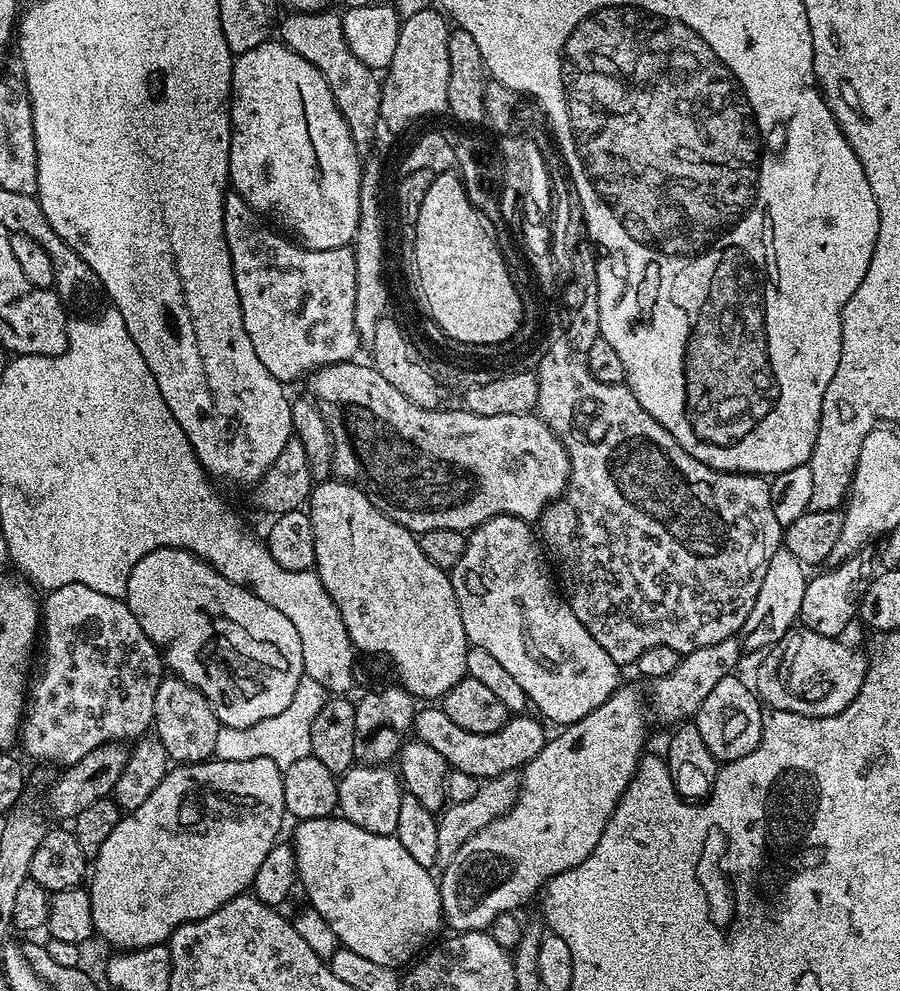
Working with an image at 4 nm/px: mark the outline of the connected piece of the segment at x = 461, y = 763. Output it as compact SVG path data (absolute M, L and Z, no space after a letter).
M421 707L414 716L416 719L415 739L426 742L426 746L434 746L434 750L438 750L438 754L442 754L445 762L455 771L465 772L477 778L507 776L523 769L525 764L529 764L542 751L546 743L543 728L545 725L535 715L532 717L528 716L529 714L516 714L497 732L474 734L470 730L462 730L462 726L450 722L450 718L446 718L443 707L424 707Z

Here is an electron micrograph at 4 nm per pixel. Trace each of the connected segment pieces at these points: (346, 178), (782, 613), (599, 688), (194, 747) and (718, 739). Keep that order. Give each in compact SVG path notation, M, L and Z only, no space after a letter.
M276 40L239 55L232 68L230 131L229 181L257 213L266 214L287 233L300 232L299 239L312 250L347 249L355 241L360 225L362 156L356 153L358 146L352 141L348 123L319 68Z
M783 546L774 554L774 558L770 558L770 566L766 566L766 578L762 578L762 590L758 590L754 610L750 610L750 618L746 618L742 629L742 644L745 649L771 649L772 645L777 644L788 629L797 623L802 606L802 594L806 594L806 586L810 579L809 573L804 572L807 572L805 565L800 564L798 558L794 558L794 554L790 554L790 550L786 550Z
M495 516L486 522L482 522L478 527L471 529L467 533L462 556L458 558L455 566L450 569L450 575L452 577L456 601L458 602L458 610L462 614L462 626L468 635L469 645L487 650L514 677L514 682L518 682L518 686L522 686L524 695L530 701L531 707L533 704L537 708L535 711L545 721L553 720L554 723L560 724L556 726L567 726L578 722L582 718L586 718L586 714L598 710L598 706L605 704L616 693L617 688L621 687L621 665L616 664L614 658L610 658L610 654L606 654L606 650L602 650L602 646L598 646L598 642L594 642L590 630L586 630L586 626L582 626L582 622L578 622L578 617L576 617L574 610L568 605L567 599L561 593L560 596L556 593L557 581L554 579L554 572L550 567L549 557L546 555L537 533L529 521L519 520L517 516Z
M179 678L161 679L154 698L155 735L166 746L169 757L176 762L199 762L215 753L216 742L222 735L222 725L216 719L210 702L197 688Z
M733 674L722 678L722 682L718 682L718 686L706 694L706 702L702 702L694 718L698 734L702 734L702 742L706 742L706 750L710 750L718 762L746 758L746 754L750 754L750 750L754 750L762 738L765 718L765 713L760 712L762 701L738 677L739 675Z

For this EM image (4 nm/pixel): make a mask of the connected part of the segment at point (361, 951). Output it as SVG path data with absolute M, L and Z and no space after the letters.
M335 815L301 820L295 826L296 875L302 888L304 884L308 891L310 908L329 924L339 943L354 950L354 954L393 970L399 969L399 964L407 965L429 943L427 940L435 934L436 927L441 927L437 877L410 858L406 846L398 842L395 834L370 834L370 830L362 830L354 822Z

